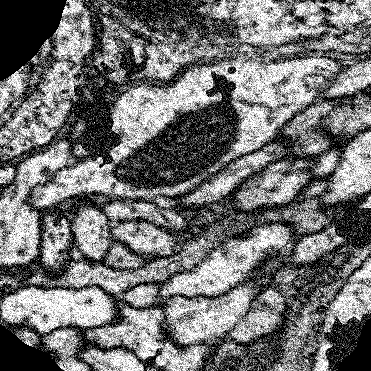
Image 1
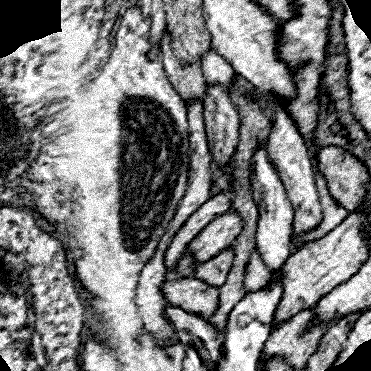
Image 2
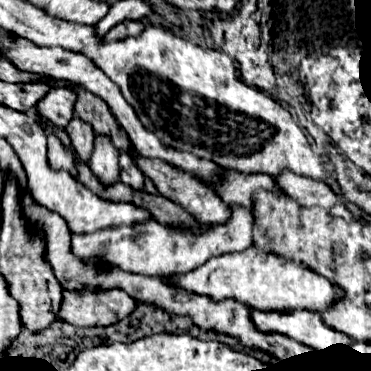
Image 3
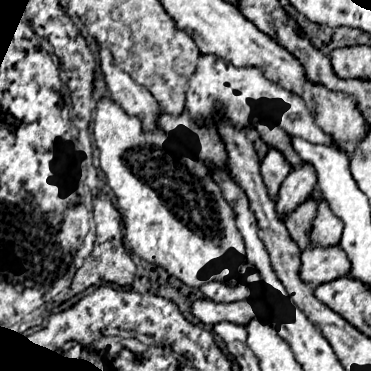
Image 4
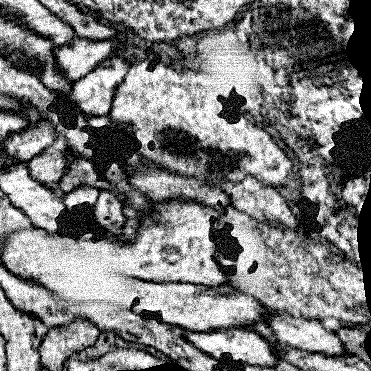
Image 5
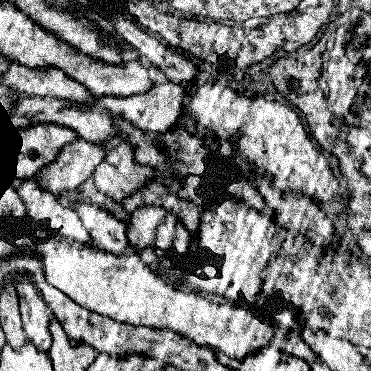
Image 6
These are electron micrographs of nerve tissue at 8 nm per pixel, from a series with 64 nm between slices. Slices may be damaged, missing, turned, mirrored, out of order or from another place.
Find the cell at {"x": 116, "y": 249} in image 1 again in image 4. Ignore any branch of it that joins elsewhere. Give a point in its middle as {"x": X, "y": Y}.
{"x": 298, "y": 221}

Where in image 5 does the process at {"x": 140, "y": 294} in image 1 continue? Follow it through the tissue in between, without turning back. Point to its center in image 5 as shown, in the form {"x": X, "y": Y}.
{"x": 48, "y": 167}

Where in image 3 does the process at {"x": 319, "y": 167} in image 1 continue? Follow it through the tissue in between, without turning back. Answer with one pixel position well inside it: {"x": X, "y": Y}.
{"x": 151, "y": 248}

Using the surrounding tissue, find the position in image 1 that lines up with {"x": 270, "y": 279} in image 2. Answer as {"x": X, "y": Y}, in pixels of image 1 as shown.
{"x": 140, "y": 307}

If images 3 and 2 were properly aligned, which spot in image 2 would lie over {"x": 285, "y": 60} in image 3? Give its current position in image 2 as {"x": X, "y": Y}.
{"x": 29, "y": 135}

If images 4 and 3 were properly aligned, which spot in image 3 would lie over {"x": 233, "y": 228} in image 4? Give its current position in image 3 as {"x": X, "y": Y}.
{"x": 139, "y": 110}

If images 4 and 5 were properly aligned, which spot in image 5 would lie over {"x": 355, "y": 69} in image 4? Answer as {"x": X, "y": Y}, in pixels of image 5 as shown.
{"x": 74, "y": 319}

